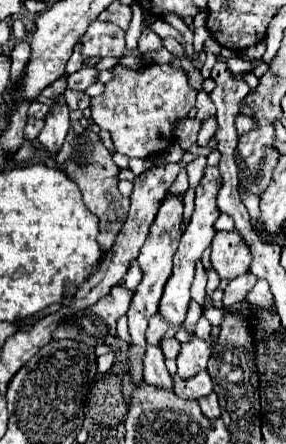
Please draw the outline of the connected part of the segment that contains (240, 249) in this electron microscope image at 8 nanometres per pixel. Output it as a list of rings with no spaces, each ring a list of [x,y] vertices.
[[[217,231],[211,245],[211,263],[221,279],[235,279],[249,271],[251,253],[239,231]]]

